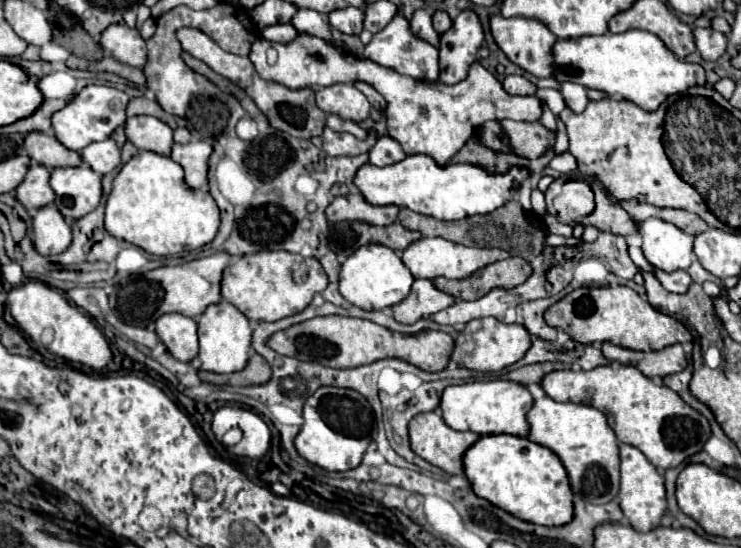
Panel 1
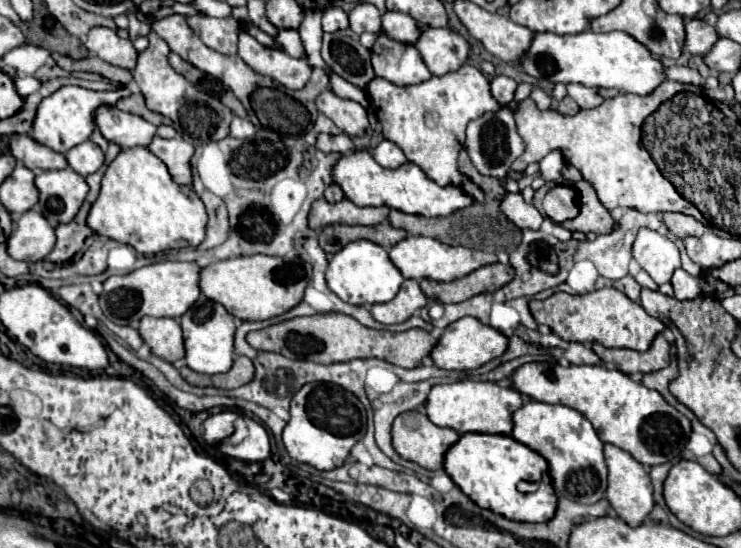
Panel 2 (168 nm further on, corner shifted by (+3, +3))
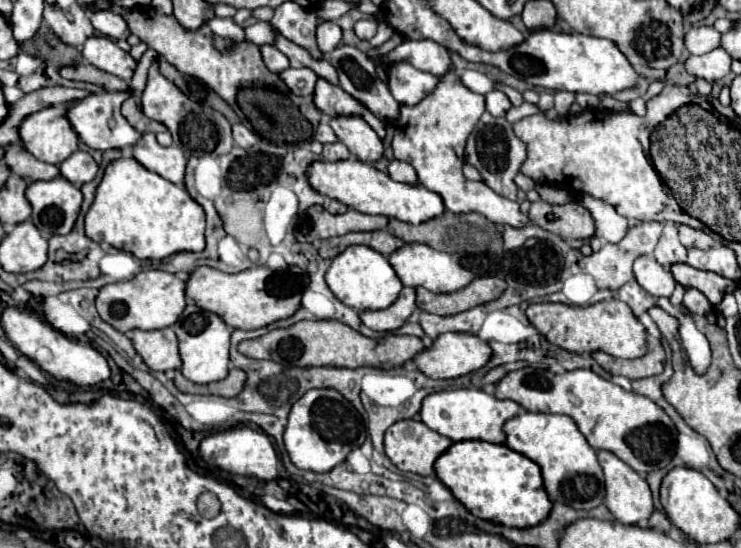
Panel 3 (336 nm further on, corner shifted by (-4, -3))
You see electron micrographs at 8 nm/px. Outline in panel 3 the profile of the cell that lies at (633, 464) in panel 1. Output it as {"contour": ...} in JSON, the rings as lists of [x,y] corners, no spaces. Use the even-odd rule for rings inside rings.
{"contour":[[[597,452],[607,480],[605,504],[621,524],[643,524],[653,514],[653,498],[645,478],[613,452]]]}

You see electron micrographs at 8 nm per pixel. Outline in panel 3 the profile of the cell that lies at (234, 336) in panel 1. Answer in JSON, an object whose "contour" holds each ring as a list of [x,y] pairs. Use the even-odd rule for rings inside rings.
{"contour":[[[187,302],[183,316],[171,326],[179,338],[179,354],[183,360],[181,372],[187,380],[195,384],[209,384],[223,380],[229,374],[229,348],[231,348],[231,328],[221,316],[199,308],[195,302]]]}

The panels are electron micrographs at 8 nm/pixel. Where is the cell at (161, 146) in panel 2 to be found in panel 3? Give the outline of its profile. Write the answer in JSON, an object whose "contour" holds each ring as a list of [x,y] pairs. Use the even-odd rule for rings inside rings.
{"contour":[[[147,132],[139,140],[139,144],[133,146],[133,156],[151,172],[167,178],[173,184],[185,184],[185,166],[187,166],[187,154],[179,146],[161,146],[155,138],[155,134]]]}

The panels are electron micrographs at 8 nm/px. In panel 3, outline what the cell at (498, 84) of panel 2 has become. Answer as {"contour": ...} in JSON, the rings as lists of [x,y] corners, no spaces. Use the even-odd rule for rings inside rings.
{"contour":[[[497,88],[491,90],[489,94],[485,94],[485,100],[487,100],[487,110],[493,116],[505,116],[505,112],[511,108],[511,100],[507,98],[507,94]]]}

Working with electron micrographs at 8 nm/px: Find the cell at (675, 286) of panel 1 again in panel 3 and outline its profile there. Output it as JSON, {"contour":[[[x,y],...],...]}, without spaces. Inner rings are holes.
{"contour":[[[687,288],[687,290],[685,290],[683,306],[685,306],[689,312],[695,312],[695,314],[707,314],[707,312],[713,308],[713,306],[709,304],[709,300],[707,300],[697,288]]]}

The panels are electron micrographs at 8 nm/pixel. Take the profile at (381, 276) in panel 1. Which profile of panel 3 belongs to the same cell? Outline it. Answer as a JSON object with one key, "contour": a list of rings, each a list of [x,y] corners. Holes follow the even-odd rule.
{"contour":[[[351,246],[345,252],[341,252],[331,262],[325,280],[327,280],[329,290],[343,304],[347,304],[349,308],[355,308],[359,312],[389,308],[397,300],[397,296],[399,296],[399,292],[403,288],[401,280],[397,278],[395,270],[391,268],[389,260],[383,254],[379,254],[377,250],[369,248],[369,246]]]}

